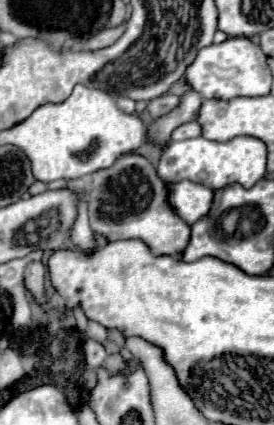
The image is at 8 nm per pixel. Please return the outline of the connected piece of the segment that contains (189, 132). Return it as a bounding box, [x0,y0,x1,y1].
[172,122,200,140]

